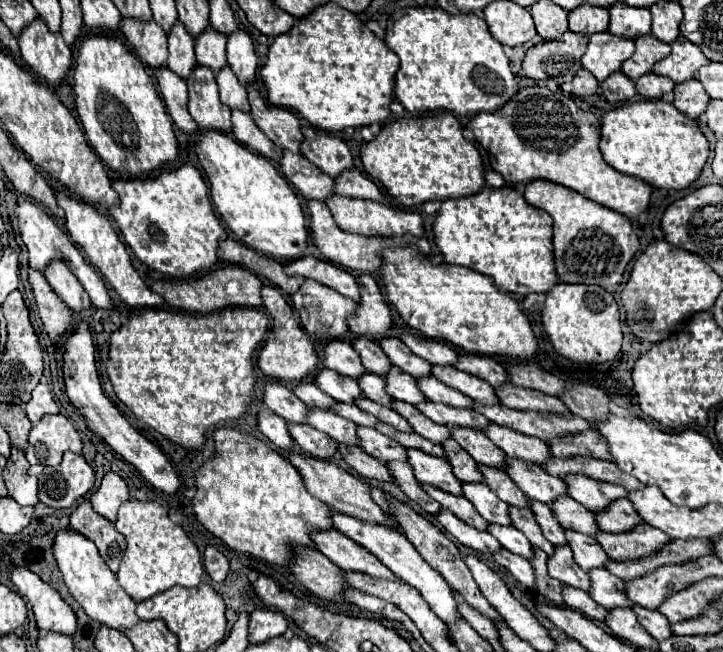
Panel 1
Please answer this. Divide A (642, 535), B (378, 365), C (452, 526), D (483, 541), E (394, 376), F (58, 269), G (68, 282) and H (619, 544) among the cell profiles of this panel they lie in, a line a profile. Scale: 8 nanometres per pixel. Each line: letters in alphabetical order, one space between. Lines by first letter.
A H
B
C D
E
F G

